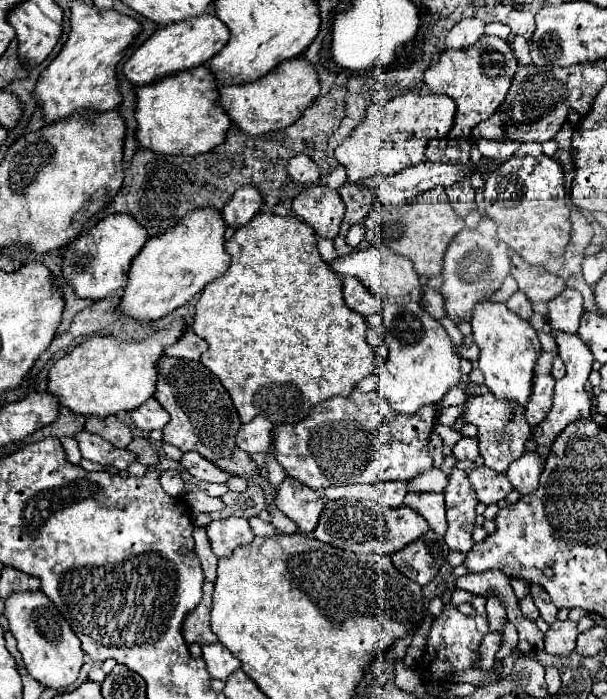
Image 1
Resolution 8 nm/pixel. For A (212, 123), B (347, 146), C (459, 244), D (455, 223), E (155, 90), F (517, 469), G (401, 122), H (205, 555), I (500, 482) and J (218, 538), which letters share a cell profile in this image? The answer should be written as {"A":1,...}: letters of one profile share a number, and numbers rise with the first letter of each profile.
{"A":1,"B":2,"C":3,"D":4,"E":1,"F":5,"G":2,"H":6,"I":7,"J":8}

